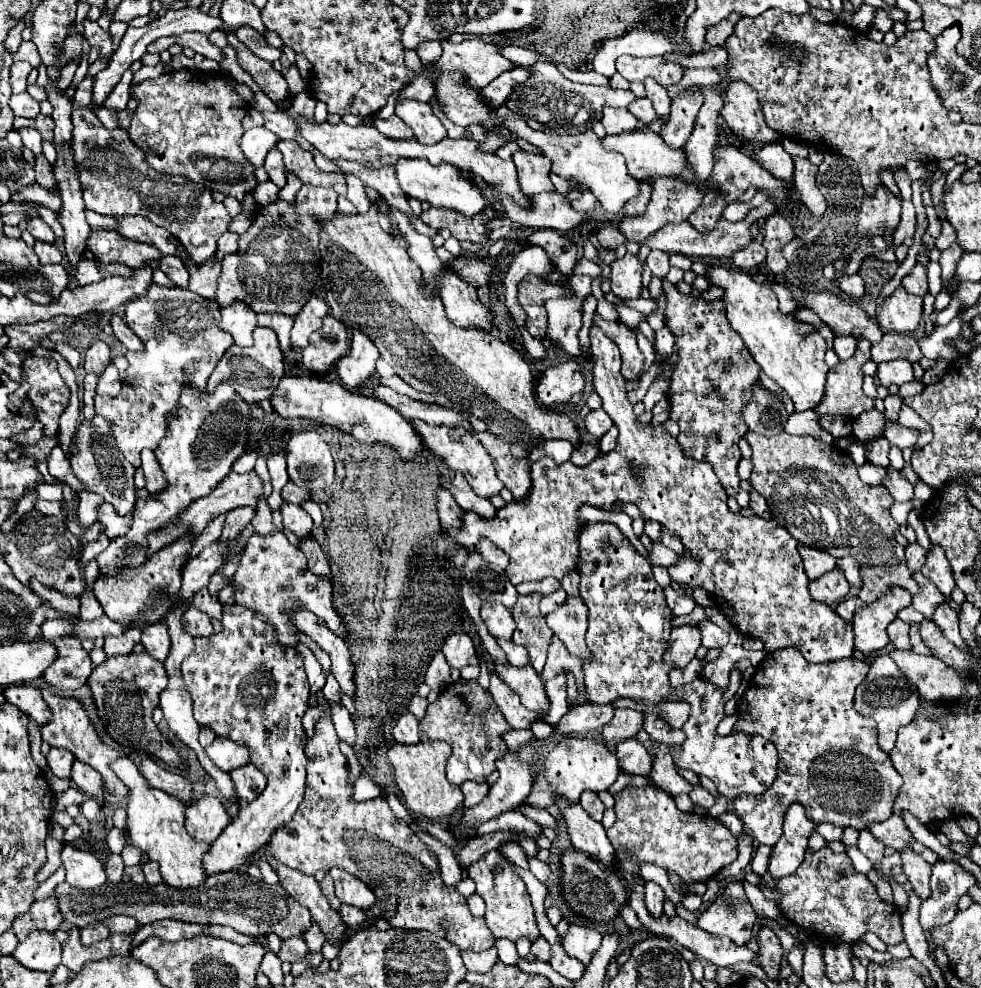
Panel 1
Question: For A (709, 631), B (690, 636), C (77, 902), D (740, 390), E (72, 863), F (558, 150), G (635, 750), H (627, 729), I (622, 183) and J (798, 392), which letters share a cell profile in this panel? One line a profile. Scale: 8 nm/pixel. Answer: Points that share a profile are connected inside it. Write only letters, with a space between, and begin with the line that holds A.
A
B
C
D
E
F I
G
H
J

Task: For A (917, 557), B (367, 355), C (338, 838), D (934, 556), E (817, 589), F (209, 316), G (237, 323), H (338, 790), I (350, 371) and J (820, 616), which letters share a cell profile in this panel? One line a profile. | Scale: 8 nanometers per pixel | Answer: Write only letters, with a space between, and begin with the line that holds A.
A
B I
C H
D
E
F
G
J

